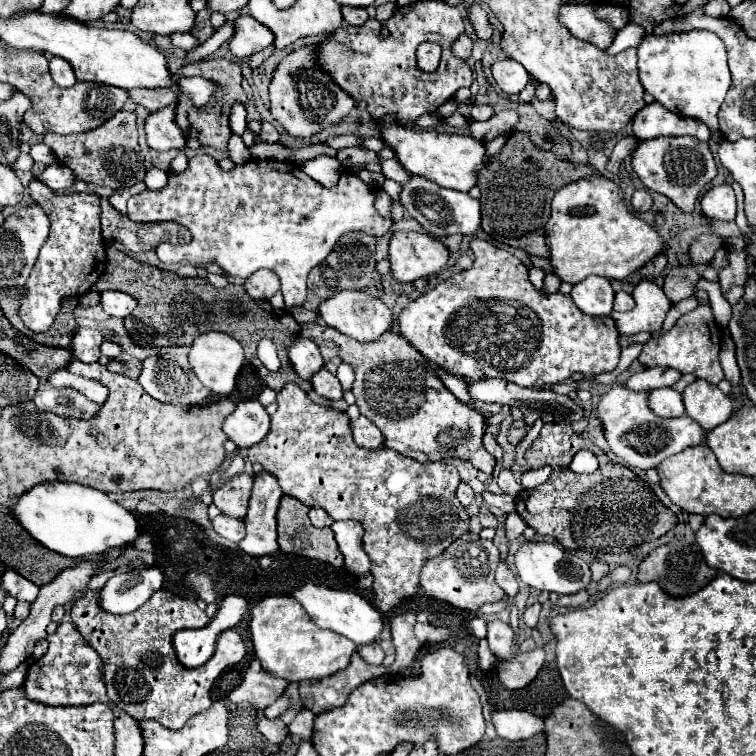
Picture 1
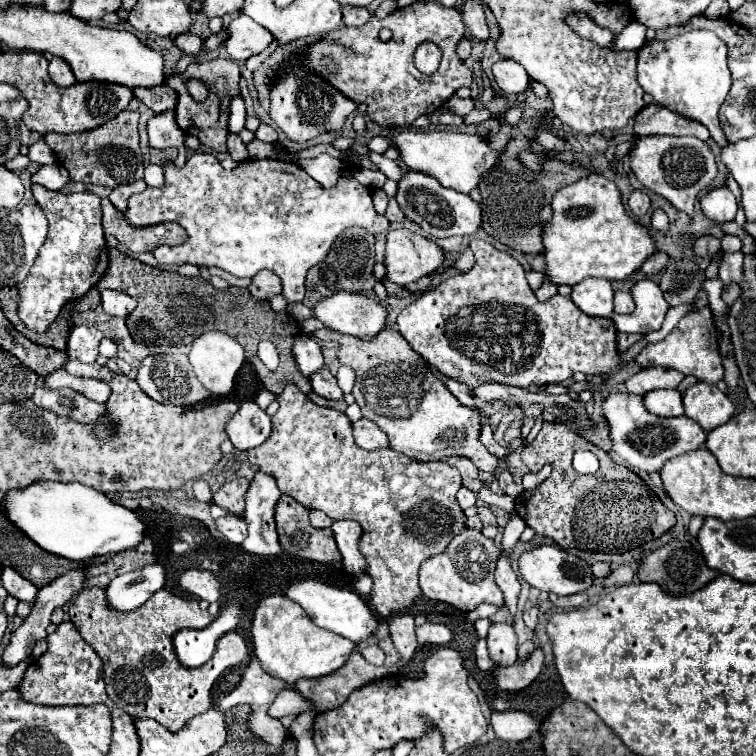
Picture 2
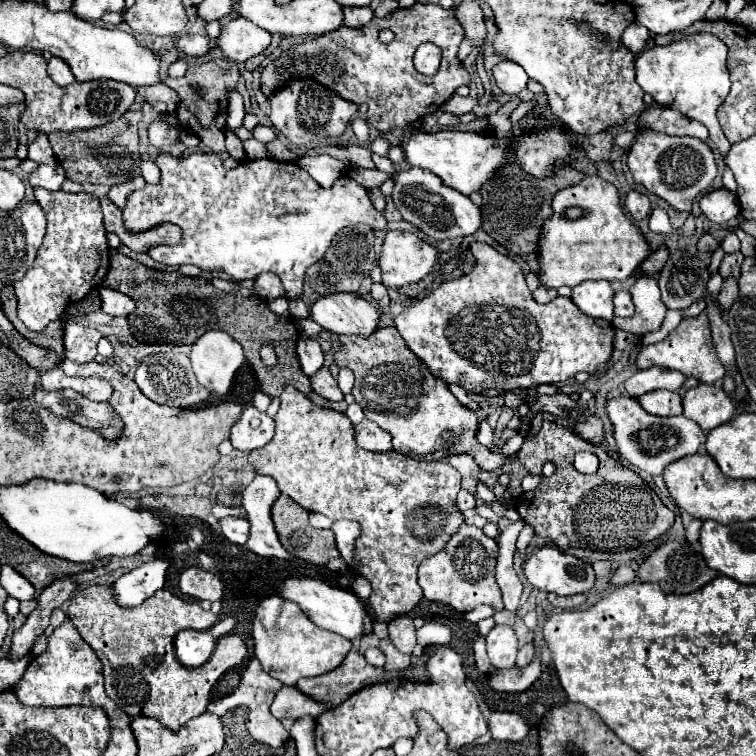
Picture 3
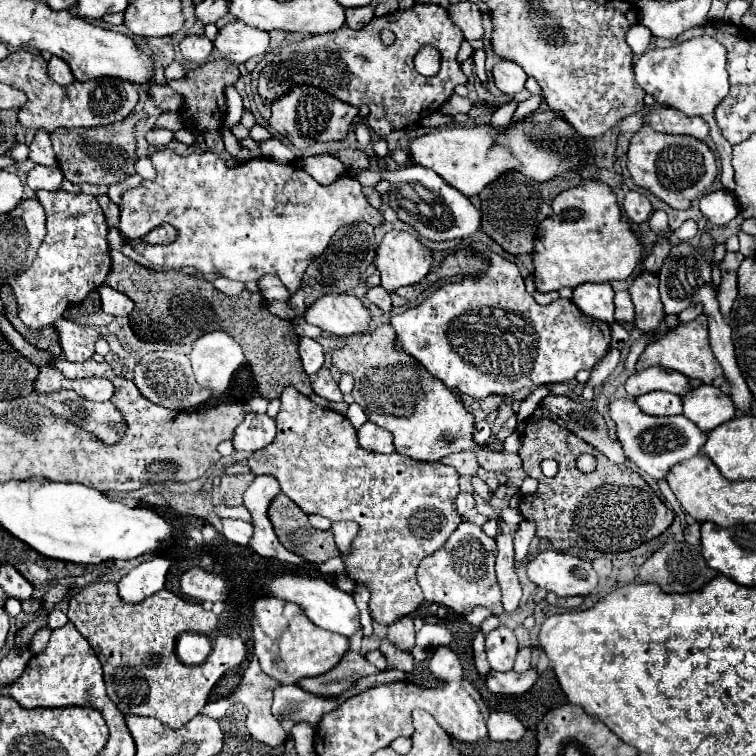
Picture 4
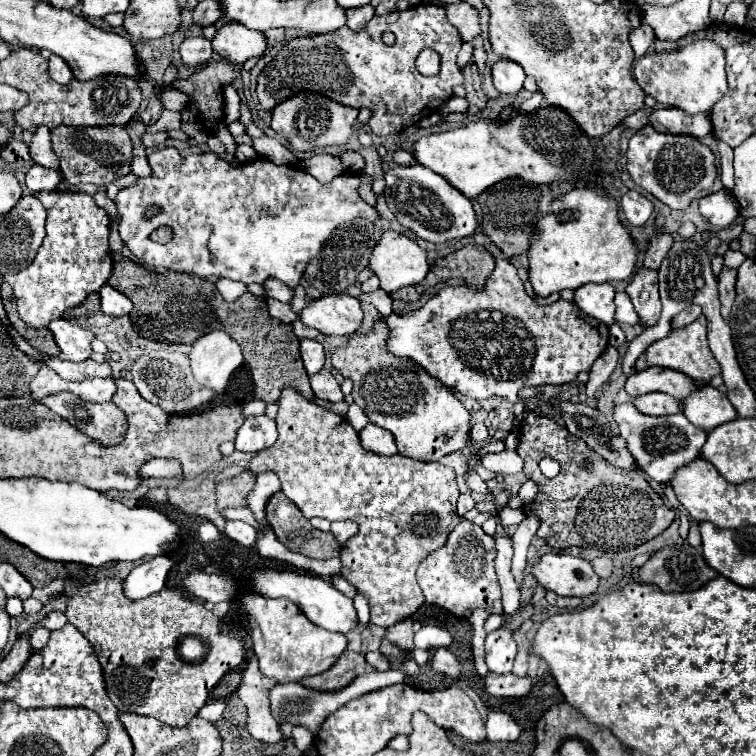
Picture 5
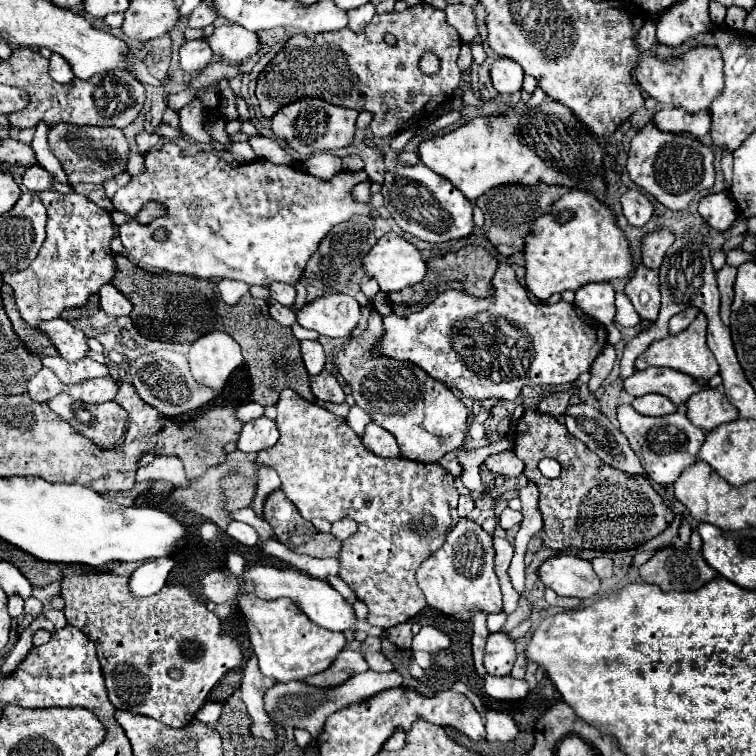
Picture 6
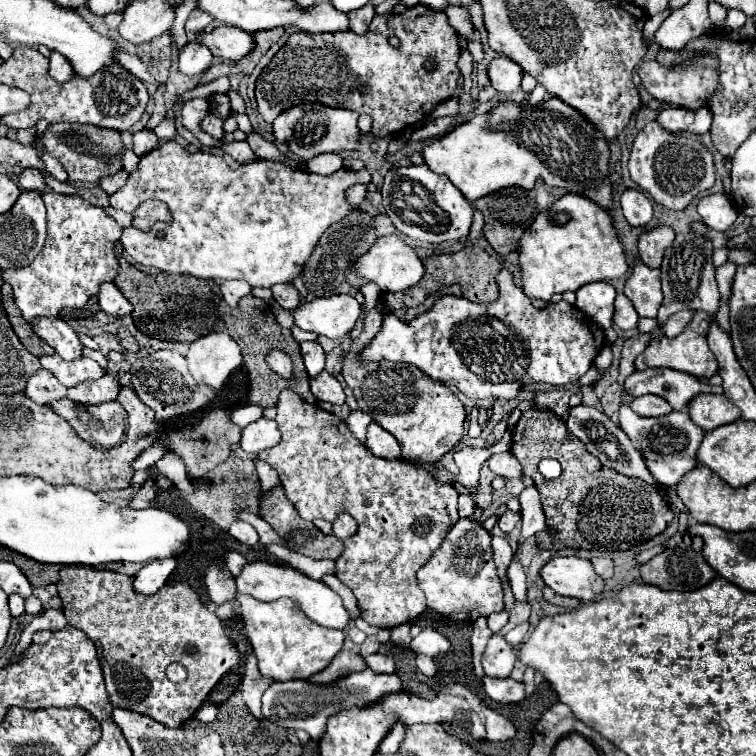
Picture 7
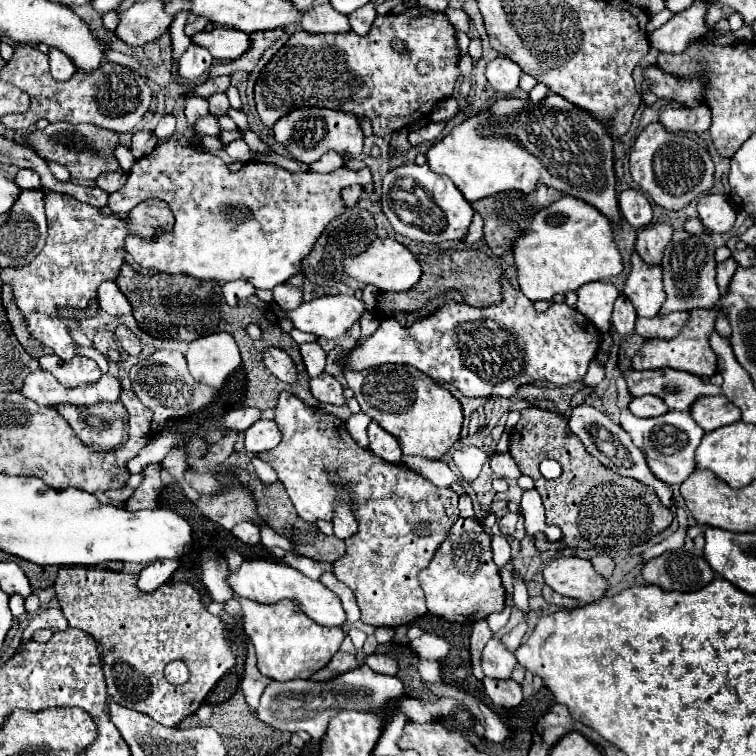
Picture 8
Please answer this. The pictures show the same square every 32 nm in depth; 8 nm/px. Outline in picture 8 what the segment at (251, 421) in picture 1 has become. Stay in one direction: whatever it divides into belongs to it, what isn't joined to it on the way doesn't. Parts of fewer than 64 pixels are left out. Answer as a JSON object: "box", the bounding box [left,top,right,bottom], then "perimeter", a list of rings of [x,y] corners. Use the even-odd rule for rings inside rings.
{"box":[246,420,282,454],"perimeter":[[[258,420],[254,422],[246,432],[246,450],[252,454],[260,454],[266,450],[272,450],[280,444],[282,434],[274,420]]]}

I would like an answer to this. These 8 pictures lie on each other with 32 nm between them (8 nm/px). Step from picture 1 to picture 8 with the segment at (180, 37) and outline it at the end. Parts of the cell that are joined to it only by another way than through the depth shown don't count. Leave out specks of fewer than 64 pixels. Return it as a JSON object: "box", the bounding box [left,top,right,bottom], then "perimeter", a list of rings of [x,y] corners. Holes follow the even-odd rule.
{"box":[180,44,212,80],"perimeter":[[[190,44],[190,48],[180,58],[180,74],[186,80],[198,80],[208,68],[212,66],[212,56],[206,48],[196,48]]]}

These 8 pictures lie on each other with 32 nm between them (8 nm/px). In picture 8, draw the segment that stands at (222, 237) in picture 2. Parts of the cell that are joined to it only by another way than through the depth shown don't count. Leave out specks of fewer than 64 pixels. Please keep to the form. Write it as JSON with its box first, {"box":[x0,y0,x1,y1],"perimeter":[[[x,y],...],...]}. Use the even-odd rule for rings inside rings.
{"box":[108,138,372,290],"perimeter":[[[168,138],[158,144],[150,156],[134,162],[132,170],[128,172],[126,184],[110,194],[108,206],[112,212],[124,214],[148,198],[164,200],[170,206],[176,218],[170,232],[158,230],[154,240],[144,240],[134,234],[126,237],[127,253],[142,268],[152,268],[166,274],[186,274],[198,280],[214,280],[220,284],[232,280],[248,280],[256,288],[272,290],[276,284],[284,284],[290,276],[300,272],[302,258],[312,250],[312,244],[322,234],[324,226],[346,210],[340,198],[340,190],[350,184],[364,182],[372,182],[370,170],[362,168],[354,172],[348,166],[340,166],[328,174],[290,174],[288,170],[282,170],[278,166],[246,162],[242,170],[230,172],[222,158],[206,150],[184,146],[176,138]]]}

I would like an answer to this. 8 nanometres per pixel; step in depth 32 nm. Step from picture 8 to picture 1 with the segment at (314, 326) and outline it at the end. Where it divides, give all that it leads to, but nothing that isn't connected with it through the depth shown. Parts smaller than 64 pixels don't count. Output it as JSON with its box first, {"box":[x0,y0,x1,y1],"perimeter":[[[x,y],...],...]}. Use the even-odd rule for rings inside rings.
{"box":[318,292,392,342],"perimeter":[[[338,292],[336,296],[324,300],[320,306],[318,306],[318,316],[326,322],[326,326],[346,334],[346,336],[352,336],[360,342],[372,342],[376,340],[382,332],[390,330],[390,322],[392,322],[392,314],[390,310],[386,308],[386,304],[380,300],[380,298],[374,298],[370,296],[368,292]]]}

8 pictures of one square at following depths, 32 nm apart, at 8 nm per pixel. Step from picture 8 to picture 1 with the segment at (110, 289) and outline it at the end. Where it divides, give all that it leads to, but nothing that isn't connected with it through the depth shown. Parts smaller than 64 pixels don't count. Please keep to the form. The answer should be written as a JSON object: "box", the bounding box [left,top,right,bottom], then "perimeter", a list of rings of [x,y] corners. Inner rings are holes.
{"box":[100,290,136,318],"perimeter":[[[104,290],[100,292],[102,298],[102,308],[108,316],[116,316],[116,318],[126,318],[132,314],[132,310],[136,308],[136,300],[124,292],[116,292],[116,290]]]}

